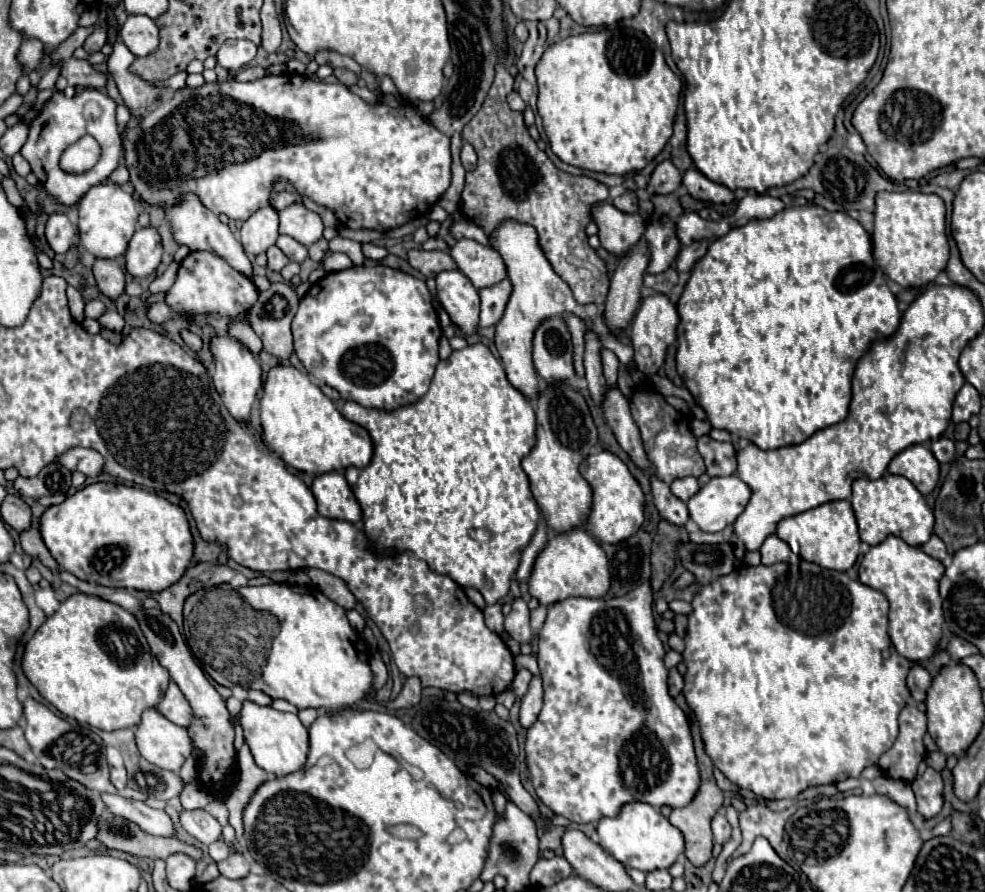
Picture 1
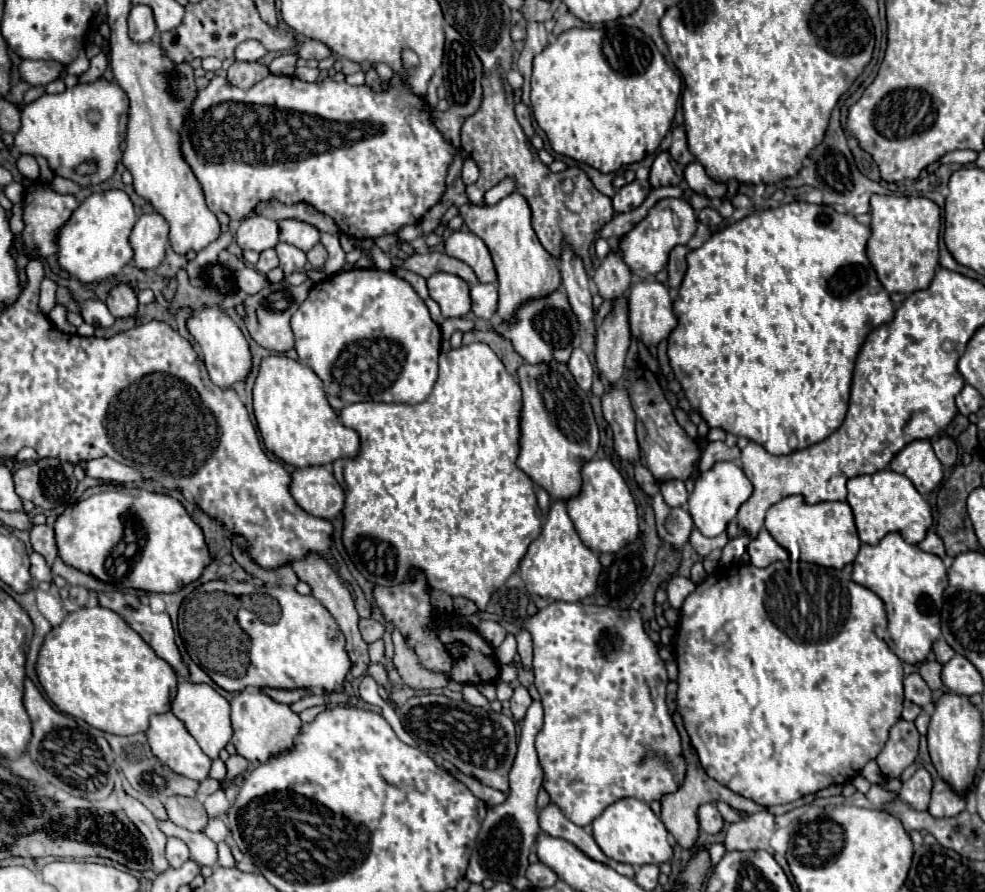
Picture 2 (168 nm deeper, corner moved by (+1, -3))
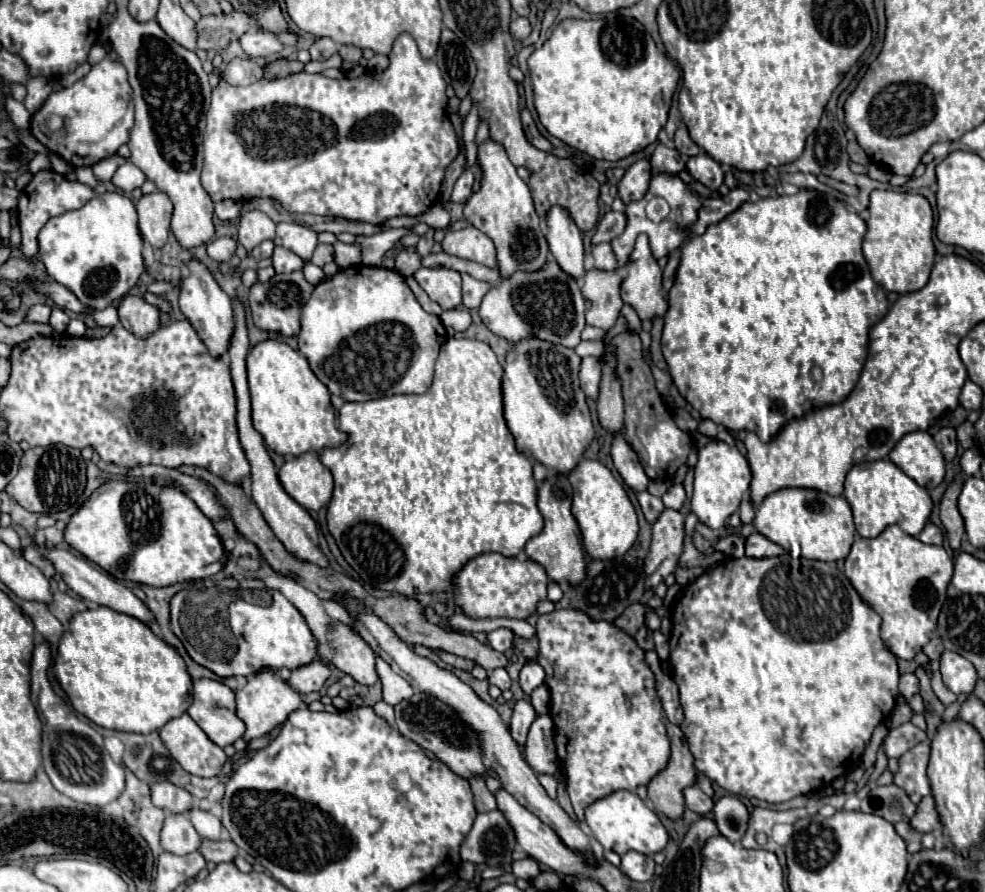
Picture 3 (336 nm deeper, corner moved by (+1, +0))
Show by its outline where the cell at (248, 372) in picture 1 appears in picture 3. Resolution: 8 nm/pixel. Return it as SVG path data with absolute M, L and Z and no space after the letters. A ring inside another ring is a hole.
M191 259L187 263L187 269L187 277L183 277L179 283L179 307L189 323L195 327L197 335L207 345L211 355L225 355L229 349L229 339L233 335L233 301L219 287L205 263L201 263L199 259Z

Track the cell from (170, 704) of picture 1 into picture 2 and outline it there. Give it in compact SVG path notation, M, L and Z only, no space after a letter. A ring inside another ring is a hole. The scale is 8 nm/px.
M189 680L179 682L175 700L171 702L171 712L185 724L187 732L199 742L201 750L211 760L215 760L219 756L219 750L225 748L227 742L231 740L233 730L231 730L231 722L229 722L229 702L207 684L193 684Z

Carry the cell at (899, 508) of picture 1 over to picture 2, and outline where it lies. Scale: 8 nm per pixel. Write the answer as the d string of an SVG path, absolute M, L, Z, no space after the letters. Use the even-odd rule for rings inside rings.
M881 470L871 476L849 478L847 490L849 490L847 502L853 508L857 532L863 544L877 544L889 532L899 532L905 542L919 544L933 522L927 500L915 490L909 478L893 470Z

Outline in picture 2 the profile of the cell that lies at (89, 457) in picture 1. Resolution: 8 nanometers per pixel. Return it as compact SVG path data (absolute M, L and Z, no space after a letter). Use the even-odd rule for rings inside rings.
M93 458L85 464L85 474L89 478L105 480L105 482L115 482L115 484L125 484L125 482L137 482L141 480L141 474L125 464L115 462L113 458Z

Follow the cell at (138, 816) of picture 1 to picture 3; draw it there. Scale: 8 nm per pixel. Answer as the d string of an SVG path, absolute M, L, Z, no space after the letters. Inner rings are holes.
M203 839L199 851L201 851L201 855L205 855L207 861L223 863L223 861L233 861L237 857L239 849L233 841L207 841L207 839Z

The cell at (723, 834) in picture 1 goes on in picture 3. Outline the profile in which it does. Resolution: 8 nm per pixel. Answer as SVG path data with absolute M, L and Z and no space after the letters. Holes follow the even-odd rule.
M691 785L691 787L685 787L683 789L683 797L685 797L685 805L699 813L699 815L709 815L711 813L711 807L713 807L713 799L707 797L697 785Z

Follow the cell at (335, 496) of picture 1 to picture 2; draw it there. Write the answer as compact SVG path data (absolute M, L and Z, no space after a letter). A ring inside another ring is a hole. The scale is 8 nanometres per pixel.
M309 466L293 472L291 494L295 502L311 516L333 520L343 514L345 494L331 468Z

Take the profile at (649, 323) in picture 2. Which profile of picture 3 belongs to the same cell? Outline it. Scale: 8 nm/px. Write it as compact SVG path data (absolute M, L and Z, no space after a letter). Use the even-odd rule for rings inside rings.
M639 235L623 269L621 299L629 303L641 319L653 319L665 313L667 301L661 295L661 267L657 265L647 235Z

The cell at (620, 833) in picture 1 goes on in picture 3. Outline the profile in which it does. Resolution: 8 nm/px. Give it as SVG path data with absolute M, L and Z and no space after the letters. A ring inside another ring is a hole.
M613 791L611 795L593 801L587 809L585 809L585 823L589 825L591 833L595 835L595 839L605 847L611 849L619 855L623 855L625 851L639 851L645 855L653 855L657 851L663 851L663 847L667 845L667 829L663 827L661 819L657 817L655 811L651 811L637 793L633 791Z

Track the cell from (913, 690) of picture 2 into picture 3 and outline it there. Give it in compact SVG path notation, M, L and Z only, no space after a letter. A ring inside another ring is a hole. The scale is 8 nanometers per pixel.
M905 673L899 679L899 691L903 693L905 699L911 699L915 693L919 693L919 679L915 677L915 673Z

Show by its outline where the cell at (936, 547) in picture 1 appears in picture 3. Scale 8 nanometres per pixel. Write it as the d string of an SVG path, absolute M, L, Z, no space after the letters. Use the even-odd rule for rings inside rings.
M927 523L927 525L925 525L925 529L919 533L919 539L921 539L923 543L941 545L941 543L943 543L943 533L941 533L941 529L939 529L937 525L933 525L933 523Z

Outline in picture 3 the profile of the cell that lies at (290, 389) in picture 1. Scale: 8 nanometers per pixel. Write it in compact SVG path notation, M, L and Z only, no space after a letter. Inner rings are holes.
M265 339L247 353L247 375L253 405L253 427L265 439L265 445L283 457L297 457L307 451L323 451L325 447L339 447L345 443L345 433L335 427L335 409L329 401L329 389L313 375L307 359L277 339Z

